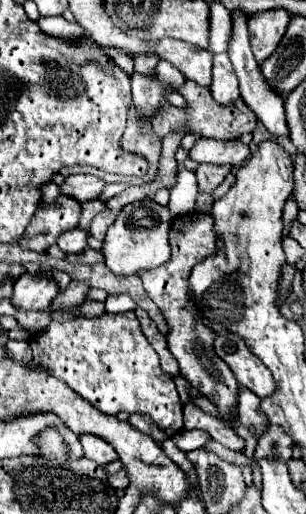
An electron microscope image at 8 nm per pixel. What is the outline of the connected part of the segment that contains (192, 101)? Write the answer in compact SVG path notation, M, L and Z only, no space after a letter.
M193 80L183 82L179 94L185 98L185 108L175 108L175 106L171 106L169 102L161 102L159 112L157 112L155 118L153 118L153 130L155 130L159 136L165 136L165 134L169 134L171 130L183 130L183 126L189 126L189 132L199 132L201 136L207 136L207 138L233 140L233 138L239 138L239 136L245 134L245 132L253 132L253 130L255 130L257 116L253 114L253 110L249 110L249 108L245 106L245 102L241 102L241 98L237 98L237 102L231 102L231 104L221 106L221 104L211 96L211 90L209 90L209 88L203 88L203 86L199 86L197 82L193 82Z

